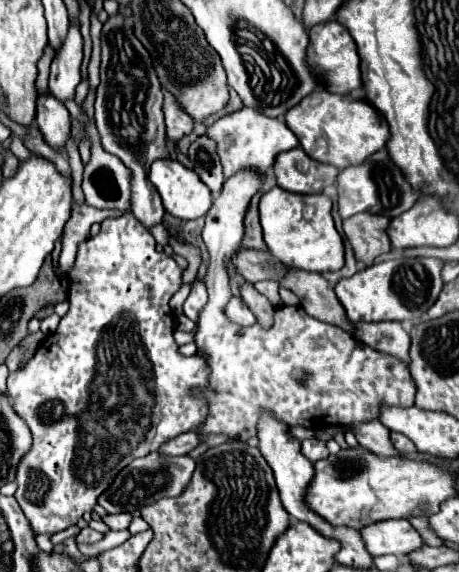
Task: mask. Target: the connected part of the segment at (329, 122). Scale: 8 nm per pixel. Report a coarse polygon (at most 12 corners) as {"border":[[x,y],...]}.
{"border":[[314,90],[286,124],[310,158],[340,170],[390,138],[352,94]]}

